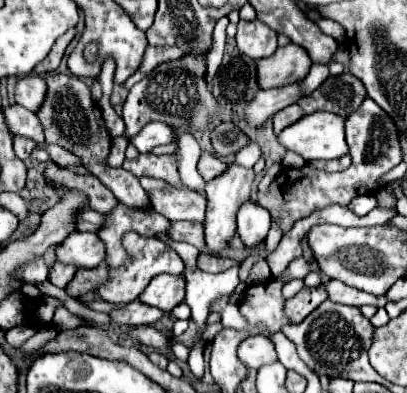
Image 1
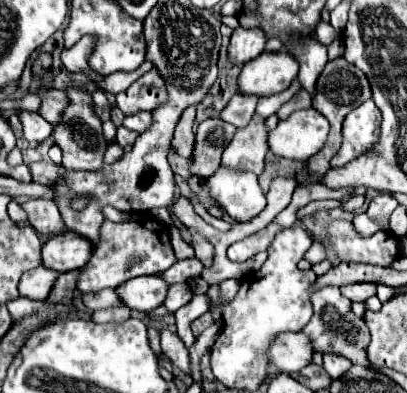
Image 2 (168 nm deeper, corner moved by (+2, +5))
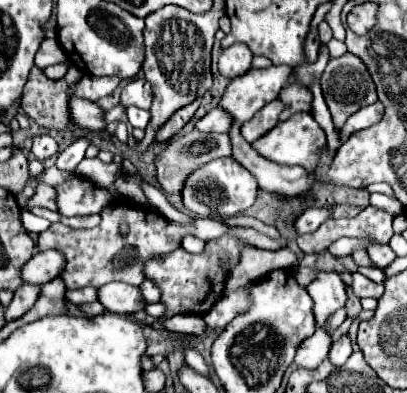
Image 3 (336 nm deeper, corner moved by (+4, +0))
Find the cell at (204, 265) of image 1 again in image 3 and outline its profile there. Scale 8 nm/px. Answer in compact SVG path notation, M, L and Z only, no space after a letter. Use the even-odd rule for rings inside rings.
M145 279L139 288L148 304L157 303L160 301L160 289L151 280Z

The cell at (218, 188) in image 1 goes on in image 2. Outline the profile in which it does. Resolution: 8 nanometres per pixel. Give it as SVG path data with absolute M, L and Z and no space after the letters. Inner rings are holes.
M255 116L247 128L237 130L237 134L223 152L221 164L225 168L247 170L259 176L263 172L263 160L267 150L269 146L267 146L267 132L263 120Z

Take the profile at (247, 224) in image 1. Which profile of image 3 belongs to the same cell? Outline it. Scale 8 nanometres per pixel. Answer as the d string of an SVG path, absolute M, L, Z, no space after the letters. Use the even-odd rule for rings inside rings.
M223 157L223 159L213 159L209 163L203 163L203 167L197 167L195 171L191 171L187 183L183 183L181 197L183 197L183 205L199 217L219 215L227 219L249 209L255 203L257 189L259 187L255 183L255 177L243 165L239 165L231 157Z

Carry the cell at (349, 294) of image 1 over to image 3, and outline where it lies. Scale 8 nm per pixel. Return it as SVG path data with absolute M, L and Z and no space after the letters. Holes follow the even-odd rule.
M353 273L353 285L351 285L353 293L361 299L361 297L373 297L373 299L379 299L385 291L383 283L373 283L371 279L363 277L361 273Z

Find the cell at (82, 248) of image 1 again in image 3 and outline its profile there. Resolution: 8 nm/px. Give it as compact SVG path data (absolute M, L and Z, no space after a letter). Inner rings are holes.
M45 251L45 253L35 253L21 271L23 283L31 285L45 285L51 279L59 277L59 271L65 265L65 257L59 255L59 251Z

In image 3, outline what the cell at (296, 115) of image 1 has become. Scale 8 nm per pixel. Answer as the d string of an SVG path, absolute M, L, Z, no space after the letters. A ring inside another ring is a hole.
M291 83L291 85L287 85L287 87L281 89L279 99L287 105L287 107L283 109L283 113L279 115L279 119L285 121L285 119L289 119L293 113L299 113L299 111L311 111L313 93L311 93L307 87L299 85L299 83Z

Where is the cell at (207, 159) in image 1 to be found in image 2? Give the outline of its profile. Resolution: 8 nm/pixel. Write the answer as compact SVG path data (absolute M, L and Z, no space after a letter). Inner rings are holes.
M189 106L189 110L185 110L185 114L181 116L181 122L175 128L175 136L171 146L175 148L175 152L187 160L191 160L193 156L193 146L195 146L195 134L191 130L195 120L195 106Z

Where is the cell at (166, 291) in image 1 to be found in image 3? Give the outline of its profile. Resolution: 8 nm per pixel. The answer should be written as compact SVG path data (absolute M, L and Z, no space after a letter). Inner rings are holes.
M107 283L97 289L97 295L99 295L99 303L107 311L119 313L119 315L141 311L147 305L145 299L141 297L139 287L133 287L127 283Z

